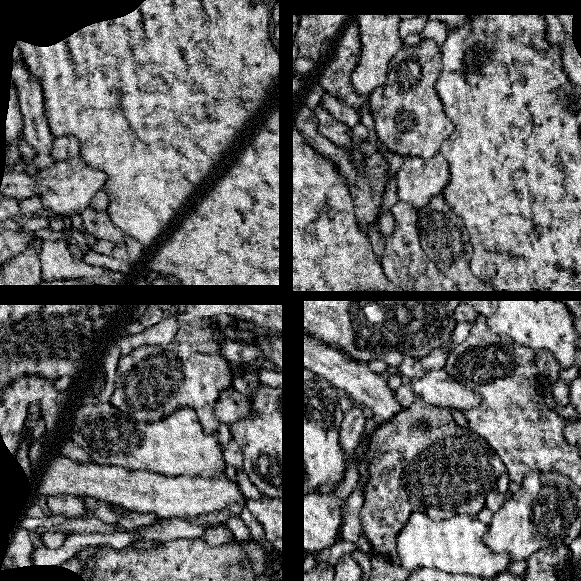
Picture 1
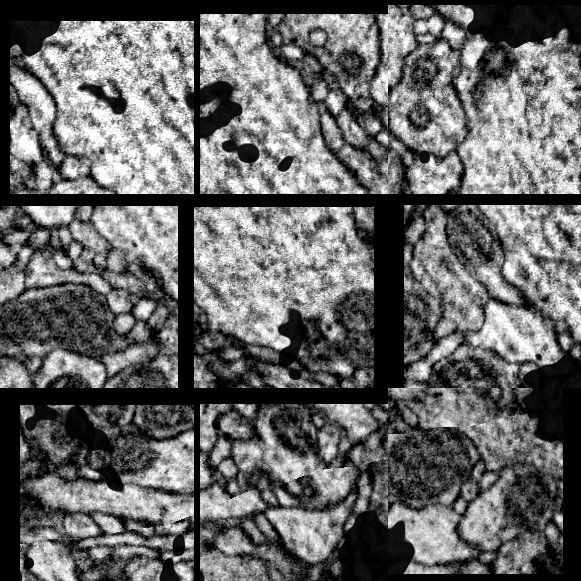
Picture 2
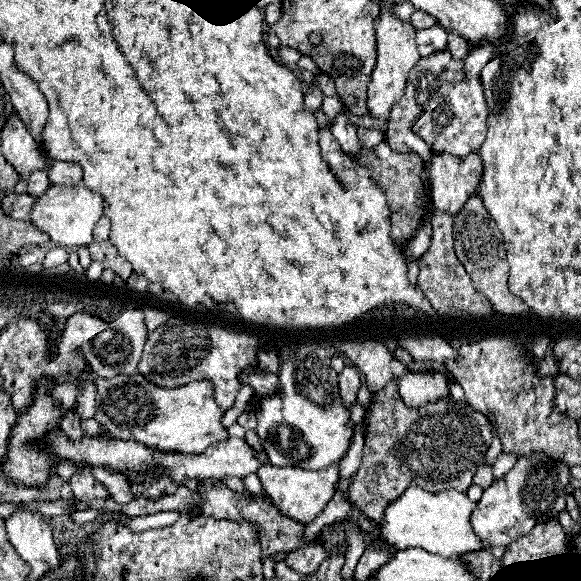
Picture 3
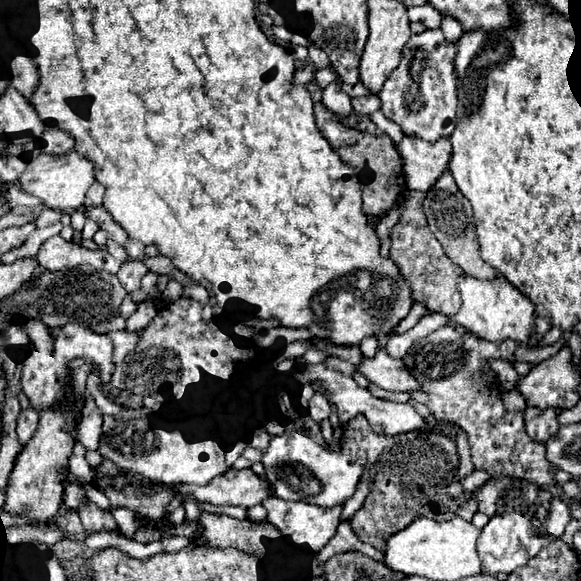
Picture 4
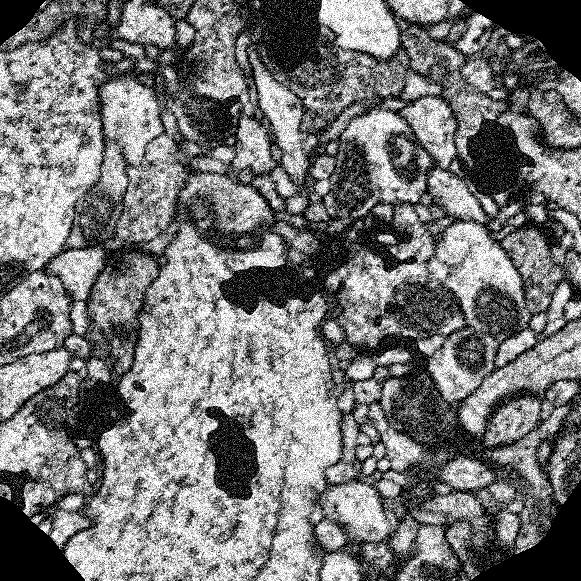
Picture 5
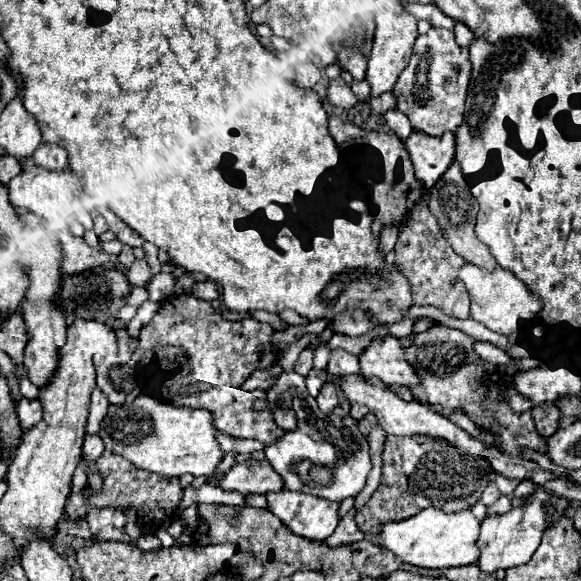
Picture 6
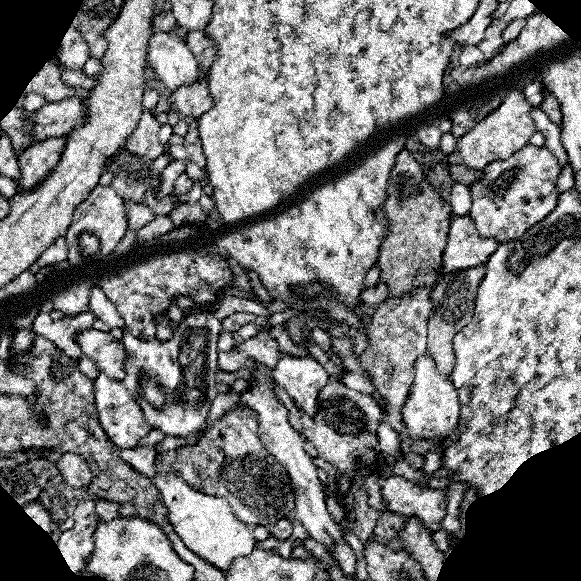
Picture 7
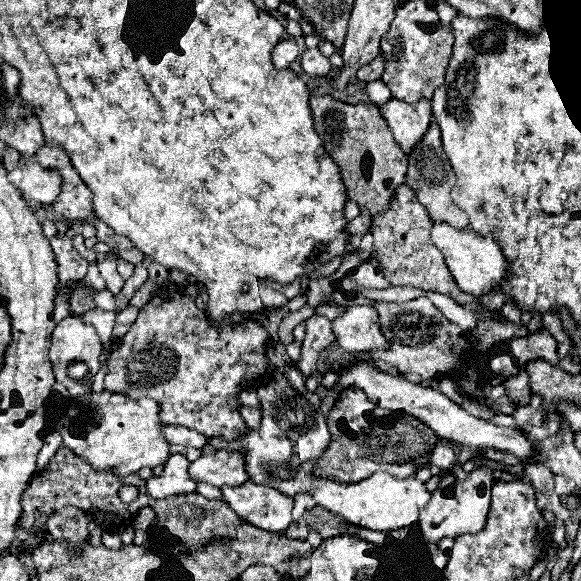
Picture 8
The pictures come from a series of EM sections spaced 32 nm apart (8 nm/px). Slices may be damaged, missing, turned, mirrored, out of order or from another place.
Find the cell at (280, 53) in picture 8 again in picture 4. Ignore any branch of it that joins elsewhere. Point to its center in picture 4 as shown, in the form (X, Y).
(303, 76)

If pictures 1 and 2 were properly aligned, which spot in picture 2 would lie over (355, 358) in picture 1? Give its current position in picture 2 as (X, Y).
(309, 374)

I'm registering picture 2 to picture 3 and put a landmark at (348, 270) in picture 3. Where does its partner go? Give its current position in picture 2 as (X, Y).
(311, 263)

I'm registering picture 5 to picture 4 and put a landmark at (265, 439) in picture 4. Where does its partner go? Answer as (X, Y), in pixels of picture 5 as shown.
(402, 212)

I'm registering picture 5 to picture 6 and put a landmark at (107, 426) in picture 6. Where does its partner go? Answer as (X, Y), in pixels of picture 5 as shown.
(514, 329)

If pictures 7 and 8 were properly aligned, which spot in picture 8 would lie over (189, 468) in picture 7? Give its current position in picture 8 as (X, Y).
(336, 472)

